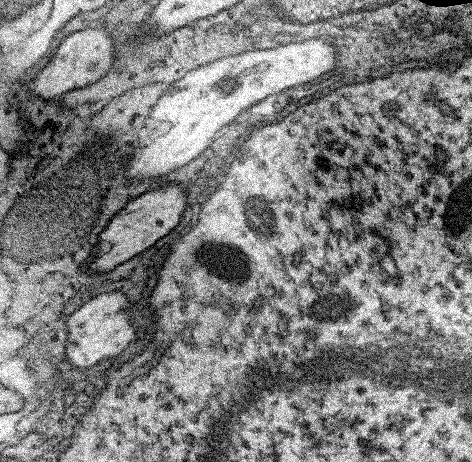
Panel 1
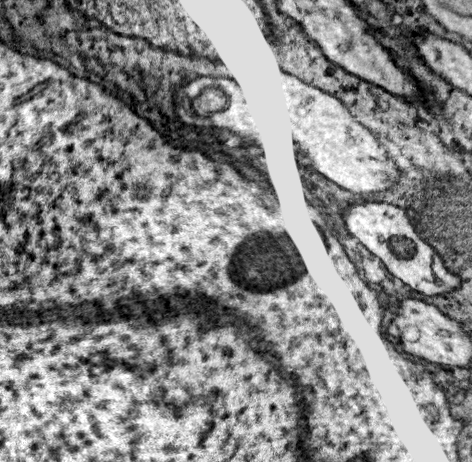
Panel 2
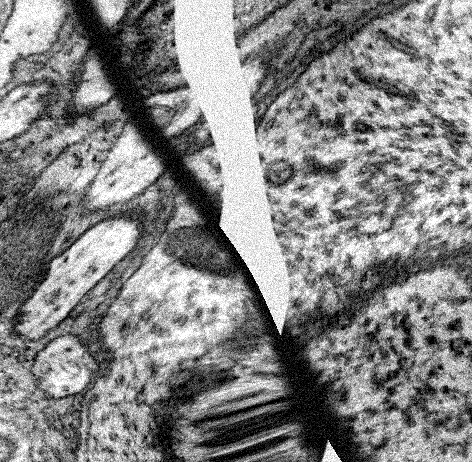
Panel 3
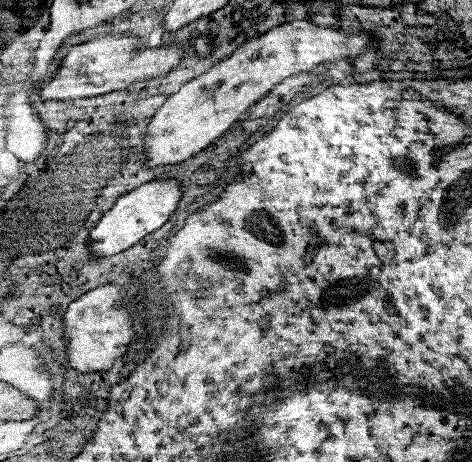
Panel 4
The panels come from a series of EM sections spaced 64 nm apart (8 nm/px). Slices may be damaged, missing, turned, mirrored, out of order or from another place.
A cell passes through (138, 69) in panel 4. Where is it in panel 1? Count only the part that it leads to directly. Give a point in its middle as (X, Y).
(88, 55)

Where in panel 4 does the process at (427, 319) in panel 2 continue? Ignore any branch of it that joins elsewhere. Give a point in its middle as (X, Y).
(93, 329)

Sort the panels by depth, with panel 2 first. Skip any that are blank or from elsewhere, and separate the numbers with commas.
2, 3, 1, 4

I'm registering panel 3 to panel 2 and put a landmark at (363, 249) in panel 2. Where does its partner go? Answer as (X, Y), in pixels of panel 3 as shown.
(100, 281)

